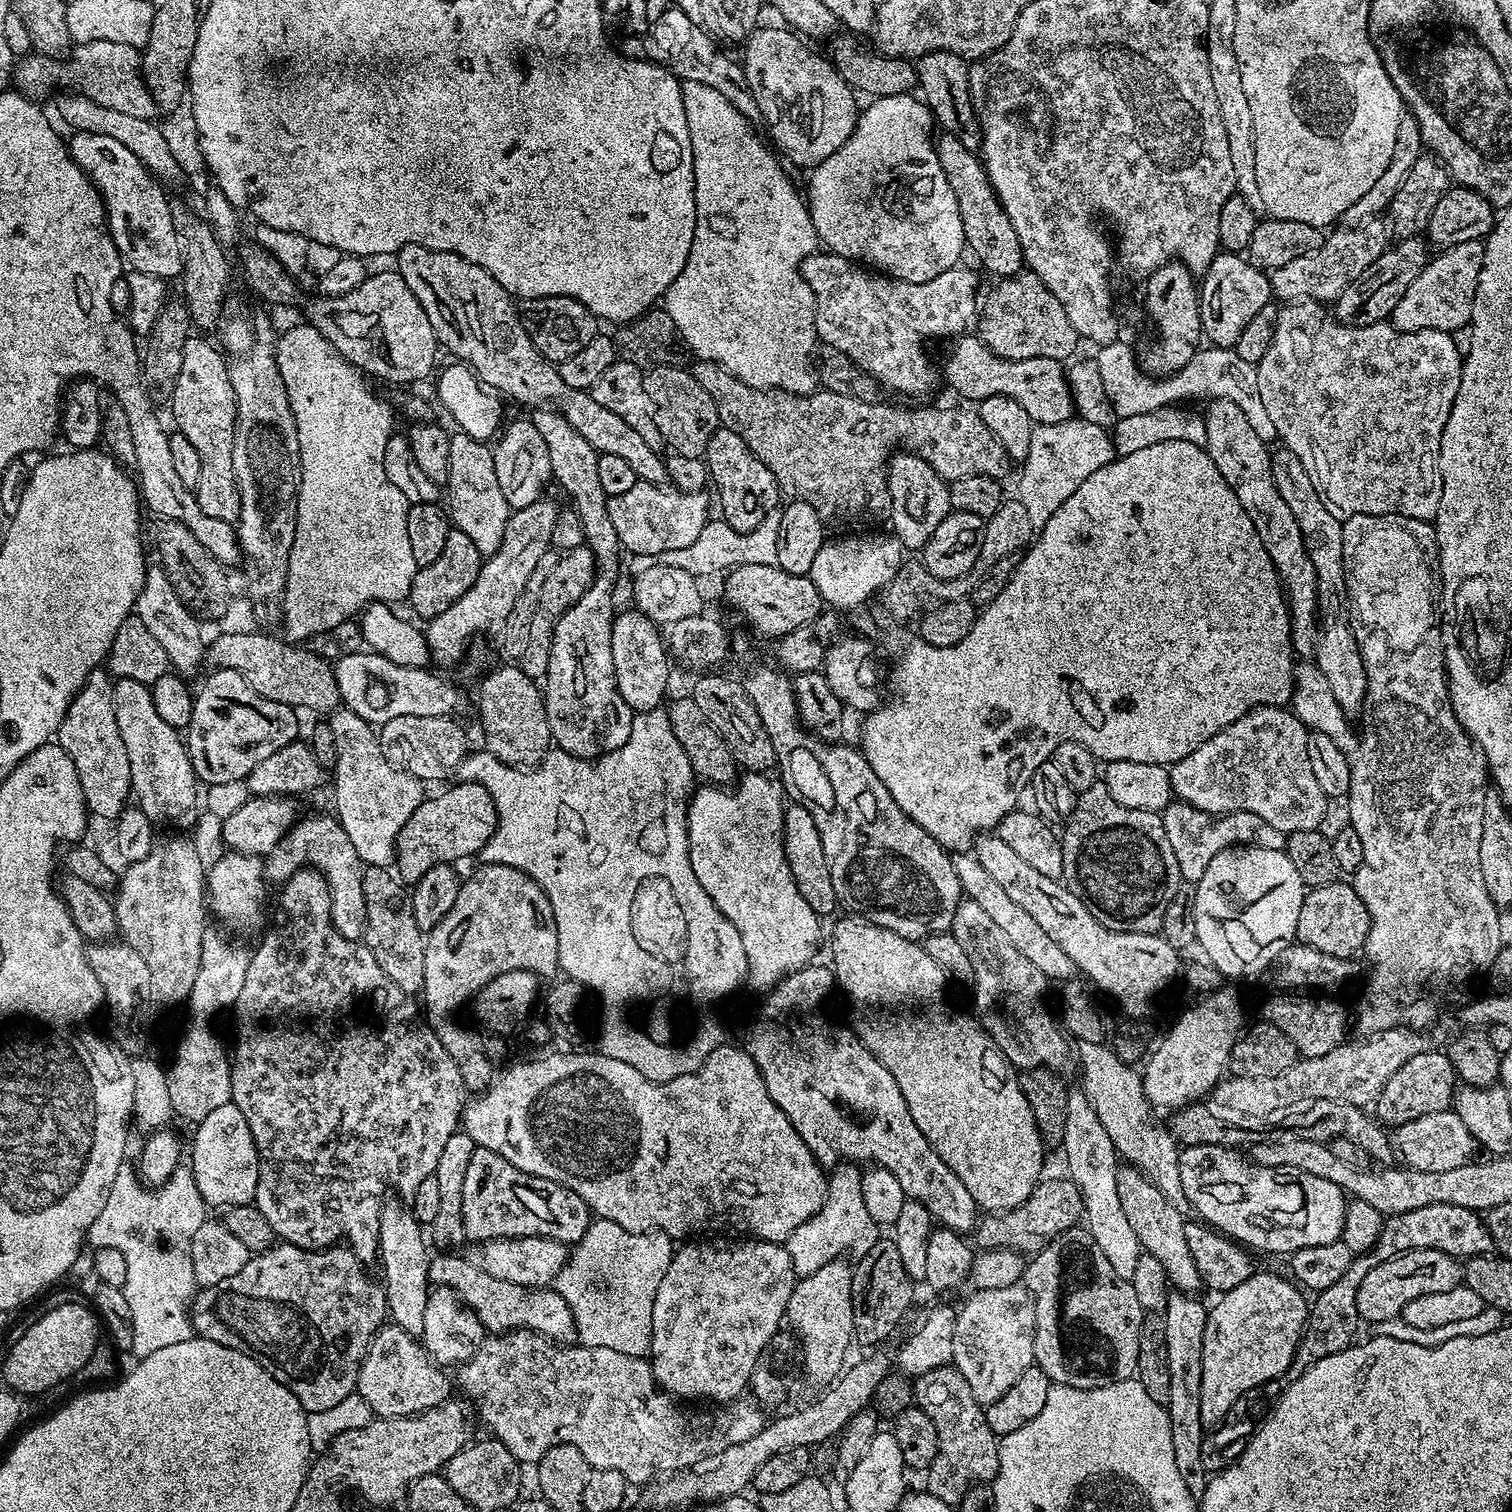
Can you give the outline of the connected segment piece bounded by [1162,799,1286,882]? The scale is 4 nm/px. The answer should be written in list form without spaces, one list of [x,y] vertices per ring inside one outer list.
[[[1173,799],[1172,803],[1164,807],[1162,815],[1166,838],[1170,841],[1170,850],[1174,850],[1174,858],[1178,858],[1178,870],[1184,882],[1200,880],[1206,866],[1210,866],[1210,858],[1227,848],[1247,846],[1279,852],[1286,848],[1285,832],[1270,826],[1266,818],[1258,818],[1258,814],[1229,812],[1226,816],[1211,816],[1208,812],[1185,804],[1183,800]]]

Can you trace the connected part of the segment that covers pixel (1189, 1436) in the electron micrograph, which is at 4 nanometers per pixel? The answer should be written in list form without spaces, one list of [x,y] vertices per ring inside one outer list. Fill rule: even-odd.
[[[1169,1291],[1168,1304],[1162,1313],[1166,1322],[1166,1354],[1170,1354],[1170,1398],[1166,1405],[1172,1427],[1172,1441],[1177,1454],[1199,1453],[1204,1446],[1206,1421],[1200,1413],[1200,1383],[1202,1382],[1202,1342],[1208,1321],[1208,1308],[1192,1296]]]

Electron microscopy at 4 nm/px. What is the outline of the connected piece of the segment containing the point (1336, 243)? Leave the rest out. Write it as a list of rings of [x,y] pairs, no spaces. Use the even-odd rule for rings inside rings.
[[[1372,220],[1361,228],[1340,228],[1337,232],[1329,231],[1324,237],[1322,246],[1302,254],[1284,266],[1278,266],[1270,272],[1272,295],[1280,302],[1295,302],[1298,300],[1319,300],[1329,302],[1347,293],[1358,274],[1368,267],[1390,247],[1394,240],[1394,232],[1389,221]]]

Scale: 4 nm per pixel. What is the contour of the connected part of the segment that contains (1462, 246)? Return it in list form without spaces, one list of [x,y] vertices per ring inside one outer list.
[[[1484,240],[1458,242],[1458,246],[1437,251],[1422,274],[1410,282],[1406,294],[1402,294],[1402,302],[1398,302],[1394,313],[1396,327],[1404,332],[1442,330],[1453,334],[1459,333],[1459,328],[1467,329],[1472,322],[1478,278],[1482,278],[1483,269]]]

